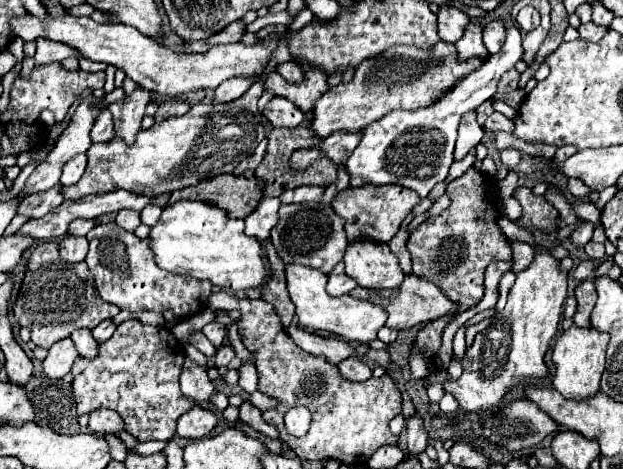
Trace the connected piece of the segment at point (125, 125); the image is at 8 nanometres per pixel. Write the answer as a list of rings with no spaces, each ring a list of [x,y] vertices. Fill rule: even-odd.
[[[141,86],[133,94],[127,94],[123,100],[117,100],[109,106],[109,112],[115,120],[115,136],[123,138],[127,144],[133,144],[135,134],[141,130],[141,118],[145,116],[145,106],[151,102],[151,92]]]

